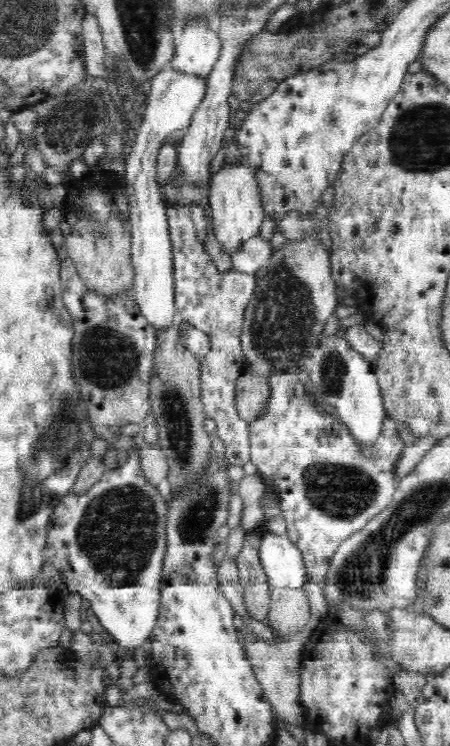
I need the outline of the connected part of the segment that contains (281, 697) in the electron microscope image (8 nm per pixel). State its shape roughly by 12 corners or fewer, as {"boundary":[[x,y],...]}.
{"boundary":[[308,581],[310,618],[297,635],[247,642],[246,658],[275,717],[304,726],[303,650],[328,608]]}

